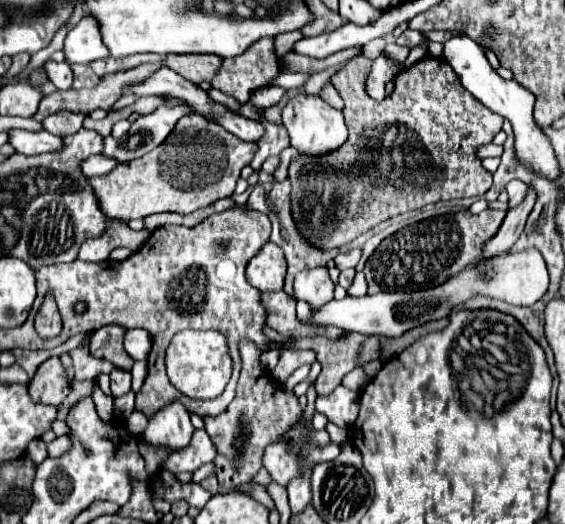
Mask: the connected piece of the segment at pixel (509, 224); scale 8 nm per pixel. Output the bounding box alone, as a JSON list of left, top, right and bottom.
[474,189,534,263]

